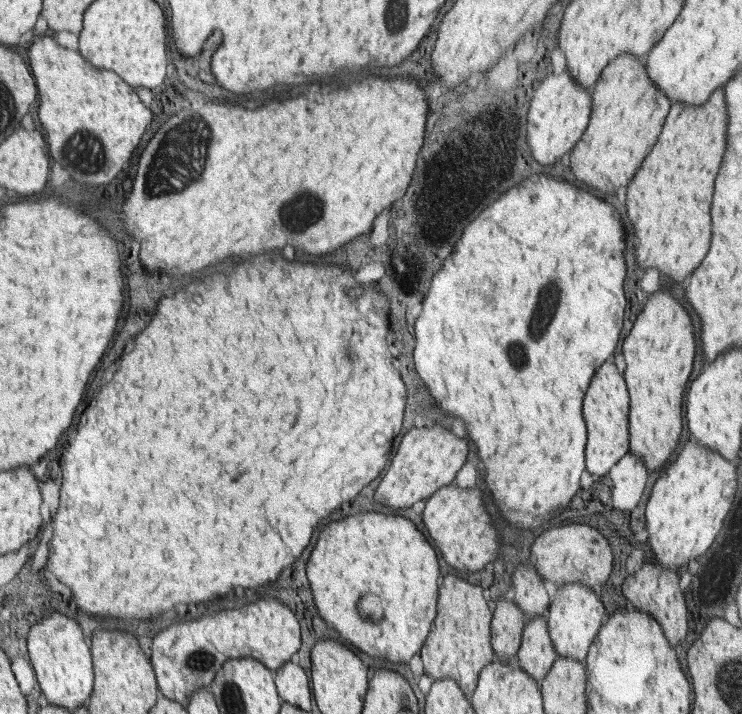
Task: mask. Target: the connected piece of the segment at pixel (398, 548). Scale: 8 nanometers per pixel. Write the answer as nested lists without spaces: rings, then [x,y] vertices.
[[[360,512],[336,520],[320,532],[306,570],[318,613],[333,624],[344,642],[347,640],[370,656],[407,664],[427,644],[436,620],[440,564],[436,550],[412,520],[380,512]]]

